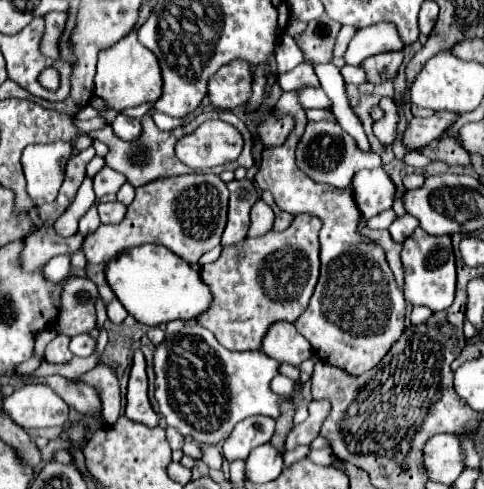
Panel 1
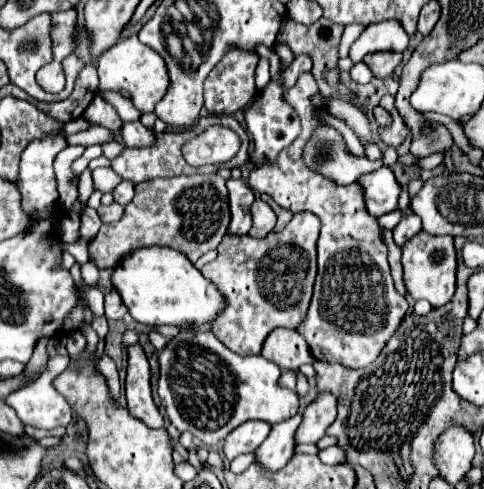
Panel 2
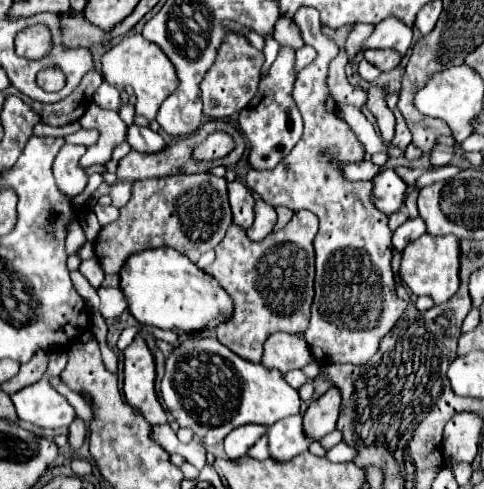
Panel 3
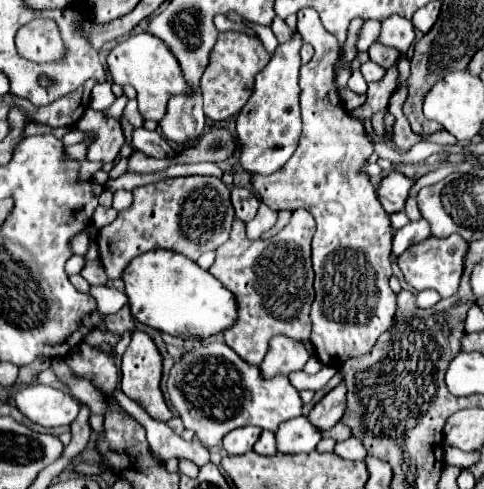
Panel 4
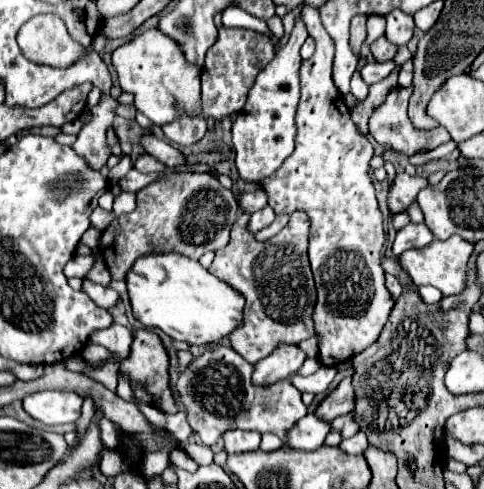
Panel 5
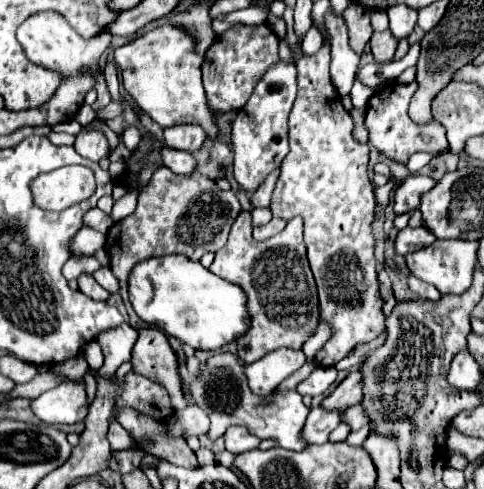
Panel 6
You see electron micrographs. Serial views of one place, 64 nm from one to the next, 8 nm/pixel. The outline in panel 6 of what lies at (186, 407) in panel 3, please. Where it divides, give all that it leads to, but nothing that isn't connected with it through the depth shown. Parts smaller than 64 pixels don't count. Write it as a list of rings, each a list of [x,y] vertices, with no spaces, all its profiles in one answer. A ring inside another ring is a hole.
[[[216,352],[206,368],[198,374],[198,378],[190,386],[192,402],[202,406],[210,416],[210,430],[208,436],[212,440],[220,438],[228,426],[240,424],[246,426],[250,434],[258,436],[260,440],[274,440],[278,446],[288,450],[304,450],[308,444],[302,440],[302,428],[308,416],[308,408],[302,402],[302,396],[294,392],[274,392],[272,396],[256,396],[254,392],[248,392],[248,384],[244,384],[244,364],[238,360],[238,356],[230,352]]]

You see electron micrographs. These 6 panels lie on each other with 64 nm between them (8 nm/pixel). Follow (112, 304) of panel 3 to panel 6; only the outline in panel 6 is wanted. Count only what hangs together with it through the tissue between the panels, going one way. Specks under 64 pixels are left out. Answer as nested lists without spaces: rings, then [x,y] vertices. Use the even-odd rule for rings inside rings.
[[[80,274],[80,276],[78,276],[78,288],[80,288],[86,296],[90,296],[90,298],[94,298],[94,300],[108,300],[108,298],[110,298],[110,294],[94,280],[92,274]]]

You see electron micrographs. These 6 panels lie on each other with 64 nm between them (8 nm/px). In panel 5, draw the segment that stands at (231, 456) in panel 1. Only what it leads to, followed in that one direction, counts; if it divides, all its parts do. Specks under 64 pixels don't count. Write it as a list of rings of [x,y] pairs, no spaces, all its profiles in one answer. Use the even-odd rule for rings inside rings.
[[[228,430],[223,434],[224,449],[228,454],[236,452],[250,452],[260,446],[258,432],[244,432],[244,430]]]

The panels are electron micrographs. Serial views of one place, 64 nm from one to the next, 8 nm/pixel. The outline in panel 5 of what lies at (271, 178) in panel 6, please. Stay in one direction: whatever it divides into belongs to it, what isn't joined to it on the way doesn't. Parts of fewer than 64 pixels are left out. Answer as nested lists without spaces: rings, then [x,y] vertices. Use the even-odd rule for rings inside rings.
[[[258,188],[256,192],[240,194],[238,202],[240,202],[242,210],[246,210],[246,212],[250,212],[250,214],[252,214],[252,212],[256,212],[256,210],[260,210],[260,208],[268,206],[268,196],[266,196],[266,190],[264,190],[264,188]]]

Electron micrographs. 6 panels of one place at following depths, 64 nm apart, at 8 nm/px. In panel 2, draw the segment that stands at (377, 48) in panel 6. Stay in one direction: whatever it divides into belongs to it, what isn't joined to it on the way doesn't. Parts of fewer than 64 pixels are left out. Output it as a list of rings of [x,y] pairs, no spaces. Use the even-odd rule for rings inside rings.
[[[374,52],[374,54],[364,56],[364,62],[374,72],[376,78],[384,78],[384,76],[394,74],[394,68],[402,62],[402,54],[398,54],[398,52]]]

